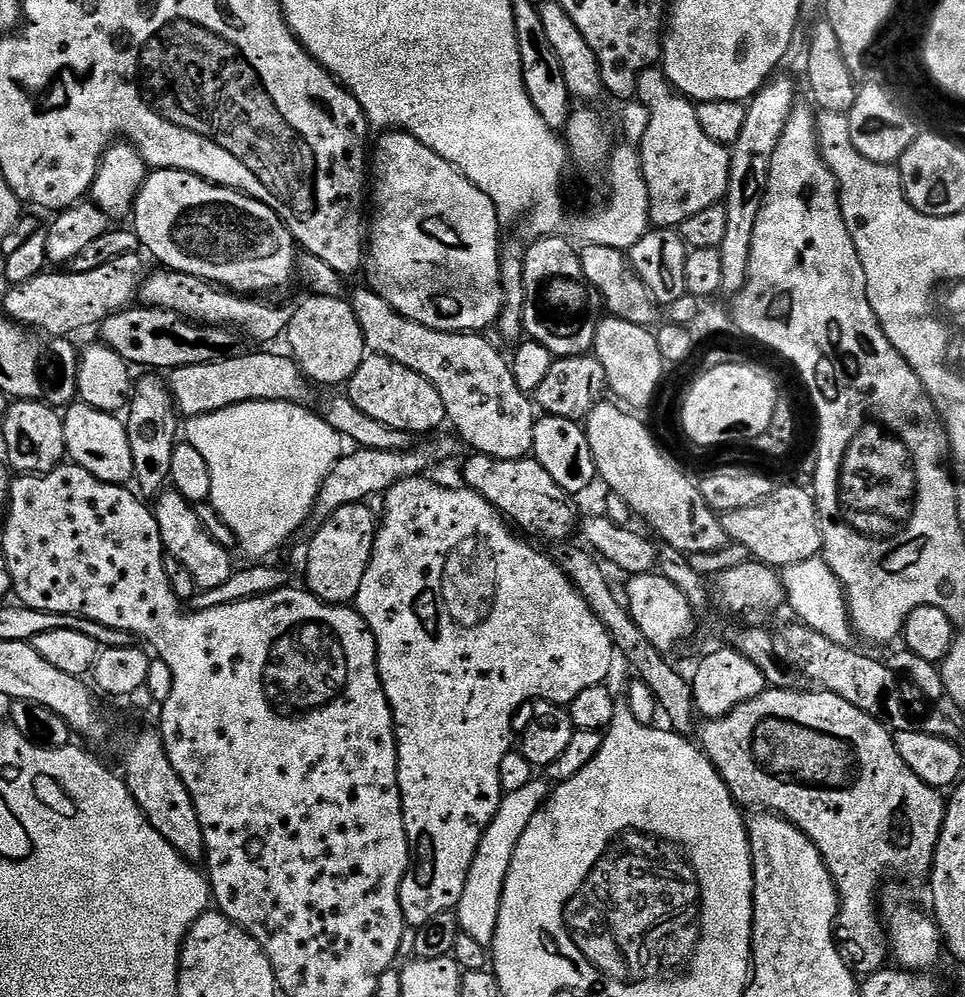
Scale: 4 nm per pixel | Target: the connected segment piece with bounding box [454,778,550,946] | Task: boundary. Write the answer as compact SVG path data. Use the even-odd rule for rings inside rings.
M533 778L519 790L507 793L501 799L498 810L490 822L490 826L482 834L482 842L478 842L478 850L474 854L474 862L470 866L470 874L466 878L466 890L462 890L462 898L456 903L456 920L460 923L460 931L470 934L477 942L491 945L502 902L502 890L506 886L506 874L510 870L510 862L514 858L514 850L518 846L518 838L530 826L530 818L538 814L550 795L550 784L547 779Z

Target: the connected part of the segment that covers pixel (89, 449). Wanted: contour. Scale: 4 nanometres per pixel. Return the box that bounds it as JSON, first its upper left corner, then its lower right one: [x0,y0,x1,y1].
[63,402,134,485]

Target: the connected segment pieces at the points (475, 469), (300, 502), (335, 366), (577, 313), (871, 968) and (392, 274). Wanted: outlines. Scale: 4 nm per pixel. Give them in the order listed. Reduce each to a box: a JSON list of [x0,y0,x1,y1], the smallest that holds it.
[[463,454,578,545],[186,402,342,562],[286,295,366,385],[522,235,598,358],[698,687,946,978],[366,130,502,333]]

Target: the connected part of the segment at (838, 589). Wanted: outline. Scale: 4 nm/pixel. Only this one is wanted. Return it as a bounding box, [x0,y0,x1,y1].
[782,556,854,646]

